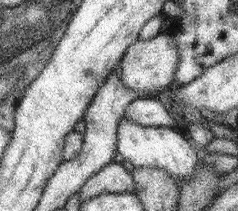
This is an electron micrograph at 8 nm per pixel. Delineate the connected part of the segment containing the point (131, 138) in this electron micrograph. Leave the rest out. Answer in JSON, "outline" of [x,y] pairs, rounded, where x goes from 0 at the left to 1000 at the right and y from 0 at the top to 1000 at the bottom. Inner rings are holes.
{"outline":[[[525,564],[504,578],[492,616],[492,720],[563,791],[664,796],[706,815],[752,877],[815,834],[815,806],[845,773],[840,739],[853,725],[803,664],[782,664],[739,602],[622,602]]]}

